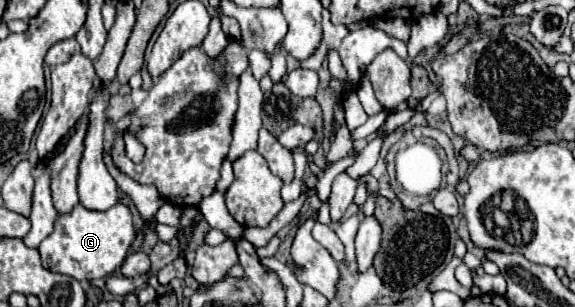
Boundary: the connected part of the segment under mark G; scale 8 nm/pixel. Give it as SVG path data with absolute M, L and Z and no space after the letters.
M78 203L70 213L58 215L54 231L40 243L38 253L48 271L74 277L76 281L92 281L112 275L122 265L132 243L134 225L132 213L126 205L116 203L108 211L92 211Z

